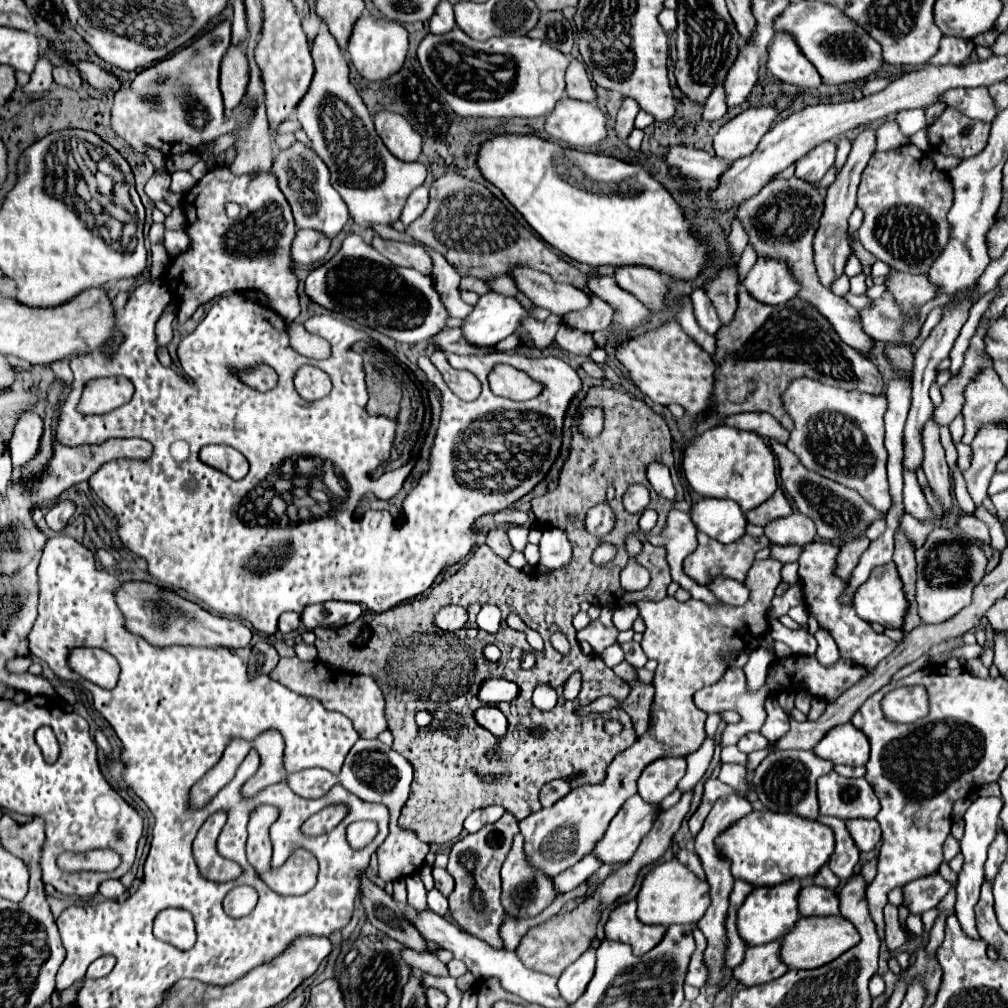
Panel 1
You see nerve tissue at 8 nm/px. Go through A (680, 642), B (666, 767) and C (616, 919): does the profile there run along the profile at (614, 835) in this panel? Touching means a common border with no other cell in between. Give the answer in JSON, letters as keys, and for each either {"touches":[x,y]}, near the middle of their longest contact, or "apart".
{"A":{"touches":[610,821]},"B":{"touches":[644,801]},"C":"apart"}

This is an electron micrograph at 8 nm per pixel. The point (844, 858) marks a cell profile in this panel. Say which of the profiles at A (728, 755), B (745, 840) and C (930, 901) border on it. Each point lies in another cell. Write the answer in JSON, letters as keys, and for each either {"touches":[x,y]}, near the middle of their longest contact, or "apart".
{"A":"apart","B":{"touches":[833,835]},"C":"apart"}

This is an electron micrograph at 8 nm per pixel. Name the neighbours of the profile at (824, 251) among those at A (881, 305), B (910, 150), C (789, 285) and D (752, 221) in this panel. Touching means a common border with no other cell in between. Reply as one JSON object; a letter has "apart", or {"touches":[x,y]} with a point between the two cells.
{"A":"apart","B":{"touches":[860,177]},"C":"apart","D":{"touches":[813,250]}}

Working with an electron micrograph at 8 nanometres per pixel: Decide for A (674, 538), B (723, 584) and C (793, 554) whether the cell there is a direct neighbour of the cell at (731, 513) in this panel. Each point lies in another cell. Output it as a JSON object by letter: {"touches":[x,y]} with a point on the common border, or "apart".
{"A":{"touches":[692,521]},"B":"apart","C":"apart"}

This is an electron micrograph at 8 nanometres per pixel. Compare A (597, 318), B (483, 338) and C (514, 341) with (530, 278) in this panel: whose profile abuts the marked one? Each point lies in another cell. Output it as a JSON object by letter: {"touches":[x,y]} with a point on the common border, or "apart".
{"A":{"touches":[579,310]},"B":{"touches":[544,308]},"C":"apart"}

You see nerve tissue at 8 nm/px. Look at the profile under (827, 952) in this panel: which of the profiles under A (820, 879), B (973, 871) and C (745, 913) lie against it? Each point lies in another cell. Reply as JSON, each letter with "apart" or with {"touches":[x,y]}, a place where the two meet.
{"A":"apart","B":"apart","C":{"touches":[791,929]}}

